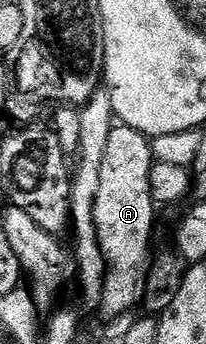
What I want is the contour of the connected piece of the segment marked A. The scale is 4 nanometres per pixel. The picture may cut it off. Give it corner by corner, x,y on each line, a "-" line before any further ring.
114,126
107,138
107,151
103,153
103,167
99,169
99,194
95,194
95,230
99,238
99,246
105,255
107,269
99,312
109,320
140,305
141,295
145,289
145,279
149,276
151,267
149,243
153,240
153,208
155,209
155,201
151,194
151,170
154,163
150,137
134,128

